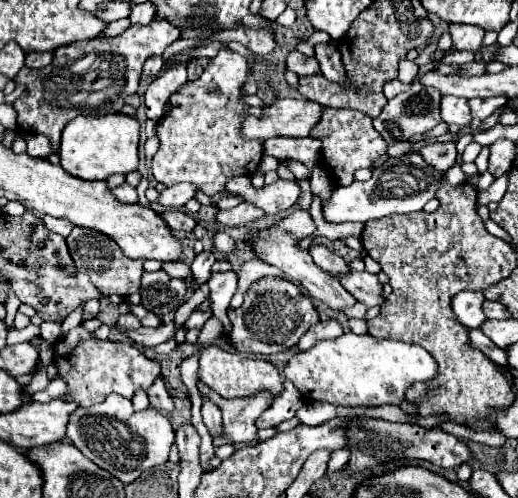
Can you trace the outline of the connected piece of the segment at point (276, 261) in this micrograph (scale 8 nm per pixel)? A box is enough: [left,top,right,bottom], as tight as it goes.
[249,210,357,312]

